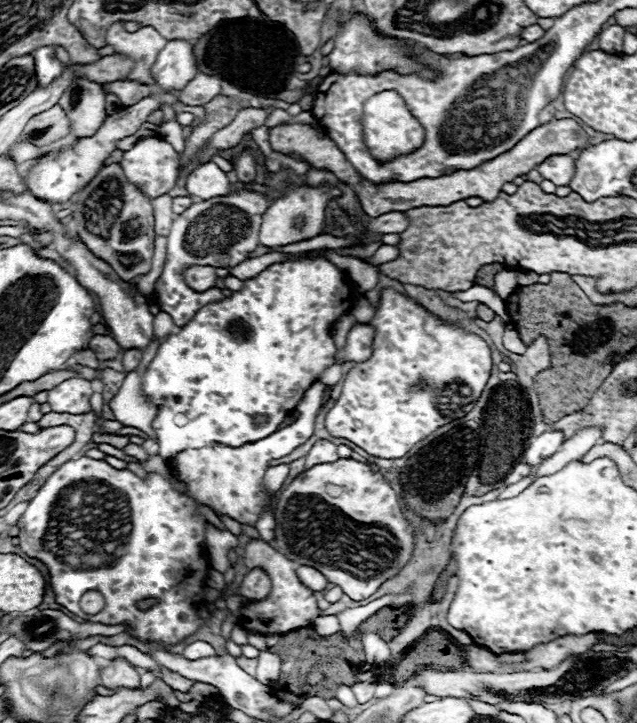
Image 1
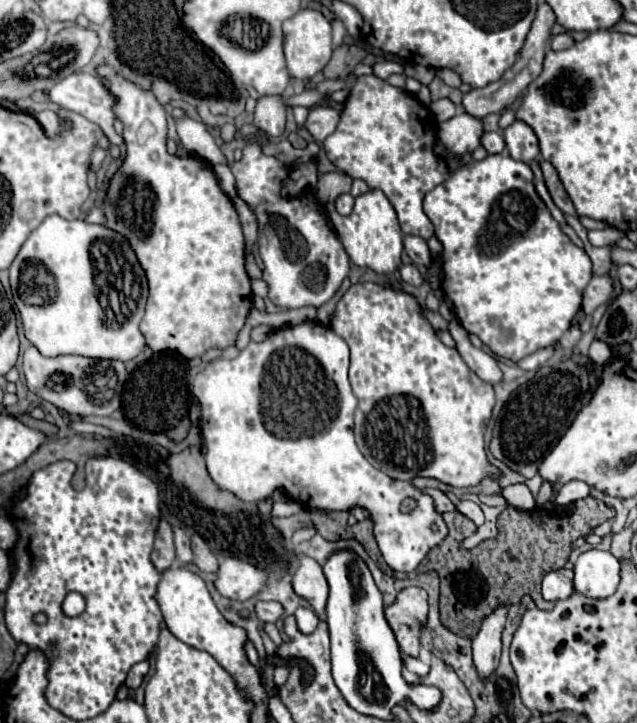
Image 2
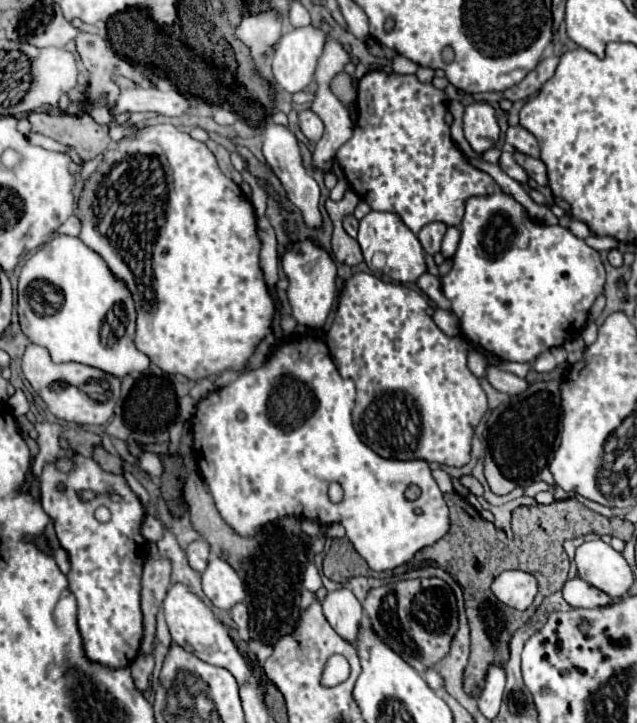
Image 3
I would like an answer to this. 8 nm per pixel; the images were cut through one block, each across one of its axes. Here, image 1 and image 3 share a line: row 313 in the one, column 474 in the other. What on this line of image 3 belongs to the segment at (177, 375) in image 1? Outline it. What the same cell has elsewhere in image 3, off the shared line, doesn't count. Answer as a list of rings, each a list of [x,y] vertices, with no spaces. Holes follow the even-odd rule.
[[[496,190],[490,198],[470,198],[460,230],[462,236],[454,254],[454,266],[442,284],[446,298],[452,302],[452,314],[460,320],[460,330],[470,344],[502,360],[528,362],[544,350],[562,346],[574,326],[584,328],[588,310],[604,292],[606,282],[600,254],[584,240],[562,226],[536,224],[526,210],[502,190]]]

